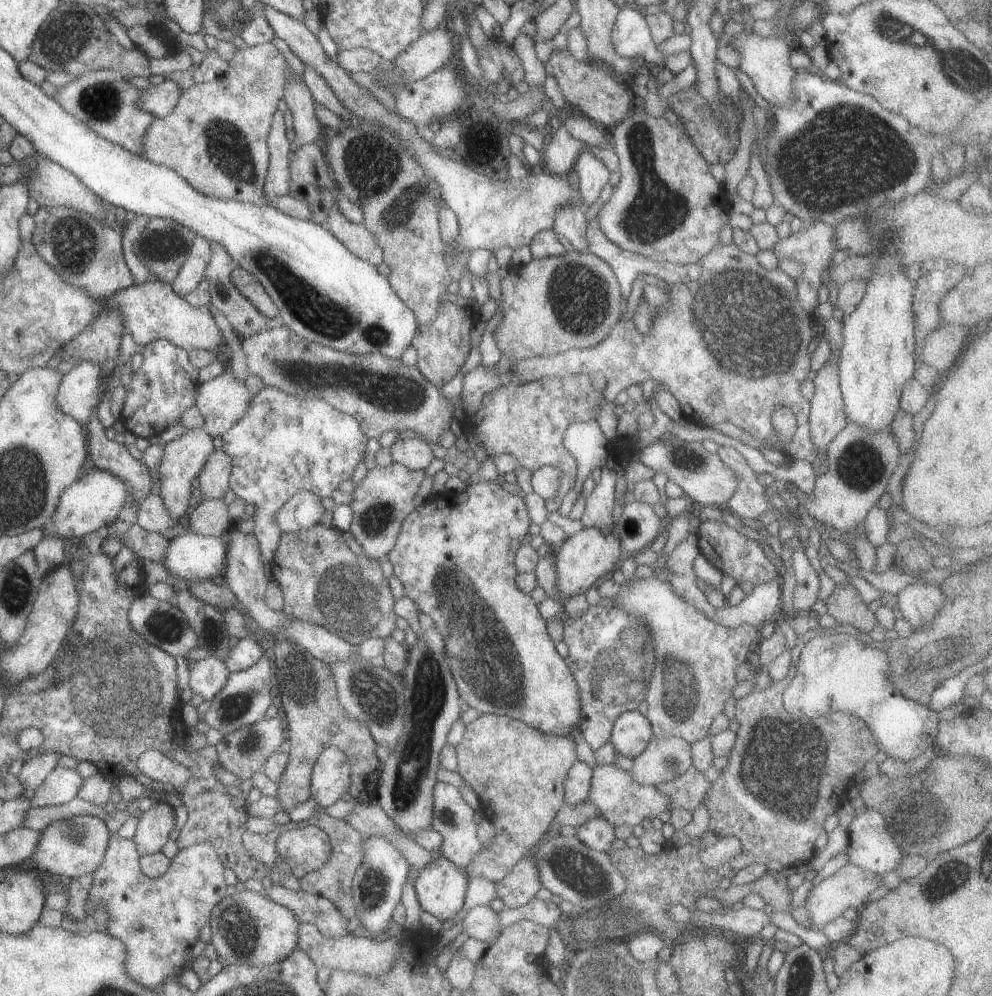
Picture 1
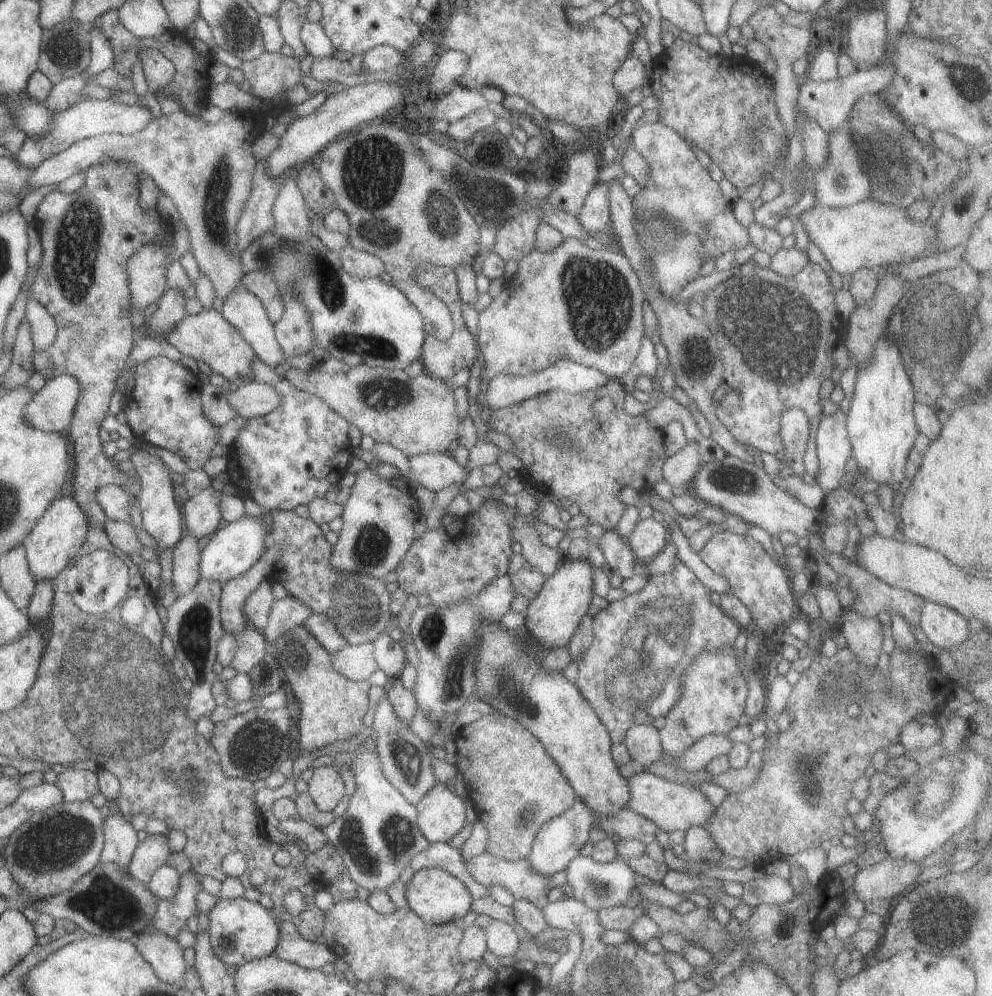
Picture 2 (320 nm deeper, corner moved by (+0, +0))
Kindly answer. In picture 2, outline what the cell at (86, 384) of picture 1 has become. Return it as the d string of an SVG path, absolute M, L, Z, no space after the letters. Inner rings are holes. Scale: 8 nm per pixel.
M57 375L32 393L22 417L29 427L48 433L64 433L79 394L76 378Z

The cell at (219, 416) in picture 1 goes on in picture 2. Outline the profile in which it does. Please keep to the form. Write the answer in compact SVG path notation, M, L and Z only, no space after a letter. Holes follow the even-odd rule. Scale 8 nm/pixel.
M251 380L239 383L234 392L224 385L223 395L238 416L248 419L267 414L280 403L280 396L271 385Z

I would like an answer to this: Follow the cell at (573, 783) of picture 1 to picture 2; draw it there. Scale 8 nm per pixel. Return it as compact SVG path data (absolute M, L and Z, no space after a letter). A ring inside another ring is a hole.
M576 798L575 802L565 812L546 820L539 827L532 840L529 854L526 856L529 866L537 874L544 877L549 877L555 872L564 869L567 863L579 854L579 849L588 840L587 833L593 821L595 821L595 816L592 811Z

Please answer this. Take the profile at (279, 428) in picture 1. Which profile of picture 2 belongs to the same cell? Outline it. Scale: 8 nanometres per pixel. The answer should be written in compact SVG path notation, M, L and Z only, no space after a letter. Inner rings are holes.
M285 378L272 387L280 396L279 406L267 414L249 419L229 447L225 470L228 482L264 509L264 515L254 519L259 519L267 530L270 529L273 511L291 511L299 504L323 497L329 488L338 484L346 473L349 457L353 456L353 447L347 438L348 422L335 414L323 400L297 390Z

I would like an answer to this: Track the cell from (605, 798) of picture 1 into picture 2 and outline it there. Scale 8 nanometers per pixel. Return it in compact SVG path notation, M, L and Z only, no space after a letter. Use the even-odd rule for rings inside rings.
M637 770L633 776L626 778L626 783L629 800L625 807L648 818L659 831L669 833L673 830L686 831L695 825L704 827L714 814L713 805L693 785L679 784L643 770Z

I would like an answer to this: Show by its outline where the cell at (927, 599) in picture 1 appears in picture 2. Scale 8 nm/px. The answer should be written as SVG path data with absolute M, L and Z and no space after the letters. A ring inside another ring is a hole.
M925 601L920 607L918 626L926 636L927 647L947 650L969 640L965 617L945 605Z

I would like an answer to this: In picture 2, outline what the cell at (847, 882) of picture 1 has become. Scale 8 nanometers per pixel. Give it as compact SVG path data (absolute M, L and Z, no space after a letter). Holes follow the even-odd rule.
M867 857L865 867L859 869L852 880L854 896L865 900L896 900L913 888L915 878L921 872L919 862L887 859L880 862Z

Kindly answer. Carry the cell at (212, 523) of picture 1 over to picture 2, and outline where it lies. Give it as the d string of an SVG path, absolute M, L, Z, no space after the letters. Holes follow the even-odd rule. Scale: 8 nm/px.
M191 535L183 536L173 547L170 585L175 596L180 597L189 593L200 579L198 573L199 553L197 539Z

